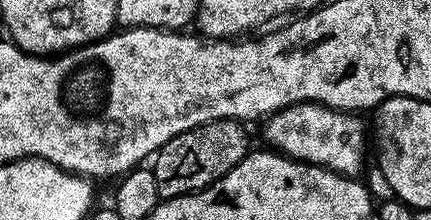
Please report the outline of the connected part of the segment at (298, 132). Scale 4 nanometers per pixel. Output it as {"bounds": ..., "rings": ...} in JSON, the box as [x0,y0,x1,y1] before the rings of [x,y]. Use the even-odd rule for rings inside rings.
{"bounds":[263,103,368,176],"rings":[[[295,103],[274,112],[263,120],[264,139],[271,150],[301,163],[312,163],[339,175],[359,176],[364,167],[364,150],[368,139],[364,136],[364,123],[359,114],[327,107],[321,103]]]}

